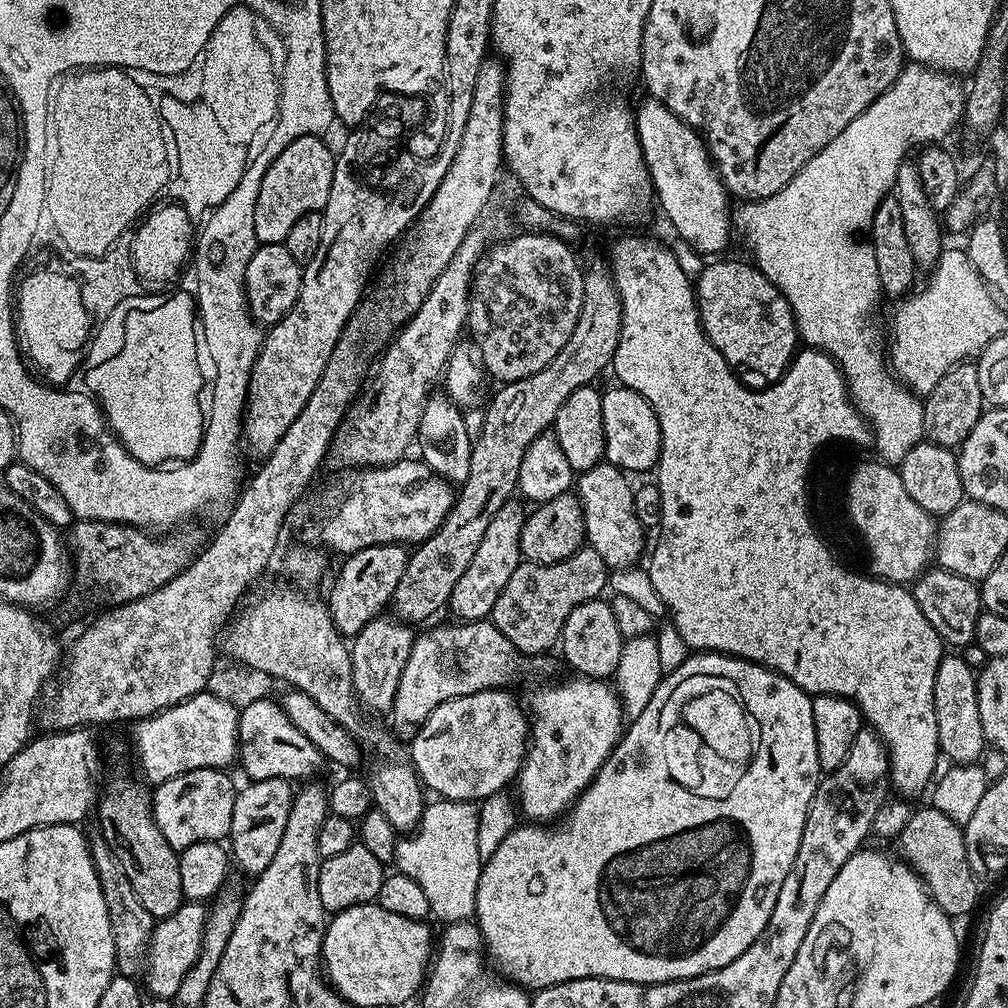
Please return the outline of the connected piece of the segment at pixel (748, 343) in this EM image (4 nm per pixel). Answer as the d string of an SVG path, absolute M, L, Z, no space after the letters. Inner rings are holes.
M716 258L713 262L705 263L704 268L700 271L700 275L694 280L694 295L696 297L696 309L700 312L700 325L704 327L704 333L708 341L715 346L722 354L722 358L726 358L726 362L731 364L733 369L741 370L745 368L748 372L753 372L756 376L761 376L764 382L775 382L788 371L797 351L798 351L798 337L796 335L796 319L790 310L790 302L786 302L783 294L774 286L774 282L770 282L763 276L759 268L753 266L751 263L743 264L740 260L720 260L724 258Z

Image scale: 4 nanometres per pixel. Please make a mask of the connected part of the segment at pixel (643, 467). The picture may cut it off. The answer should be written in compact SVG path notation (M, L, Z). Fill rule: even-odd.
M615 386L602 395L602 426L604 427L604 460L625 473L651 473L660 461L662 446L662 430L658 426L658 418L642 398L634 390L623 386Z

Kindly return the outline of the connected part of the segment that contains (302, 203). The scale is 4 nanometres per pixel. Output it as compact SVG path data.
M320 136L294 138L266 170L258 202L254 205L254 234L257 245L283 244L286 234L302 214L323 213L326 198L330 198L330 182L334 182L336 158L333 149L323 144Z

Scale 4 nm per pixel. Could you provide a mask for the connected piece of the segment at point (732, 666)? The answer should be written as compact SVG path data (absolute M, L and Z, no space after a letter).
M700 652L700 653L699 653L699 654L692 654L692 655L689 655L689 656L688 656L688 657L687 657L687 658L686 658L686 659L685 659L685 660L684 660L684 661L683 661L683 662L682 662L682 664L681 664L681 665L680 665L680 666L678 666L678 668L677 668L677 669L675 669L675 670L674 670L674 671L673 671L673 672L669 672L669 673L667 673L667 675L665 675L665 676L664 676L664 677L663 677L663 679L661 679L661 682L660 682L660 685L659 685L659 686L658 686L658 690L654 690L654 698L650 698L650 702L649 702L649 703L648 703L648 704L647 704L647 705L646 705L646 710L642 710L642 714L638 714L638 718L637 718L637 719L636 719L636 720L633 720L633 721L631 721L631 723L629 723L629 724L628 724L628 725L627 725L627 727L625 727L625 729L624 729L624 731L623 731L623 733L622 733L622 735L621 735L621 738L620 738L620 740L619 740L619 742L617 742L617 743L616 743L616 745L615 745L615 746L614 746L614 750L613 750L613 751L612 751L612 753L611 753L611 754L610 754L610 758L606 758L606 762L605 762L605 763L604 763L604 765L603 765L603 766L601 766L601 767L600 767L600 769L599 769L599 770L598 770L598 774L597 774L597 775L596 775L596 777L594 777L594 778L593 778L593 779L592 779L592 781L591 781L591 782L590 782L590 786L589 786L589 787L588 787L588 789L587 789L587 790L586 790L586 791L584 791L584 792L583 792L583 793L582 793L582 794L581 794L581 795L580 795L580 797L578 797L578 799L576 799L576 802L575 802L575 804L573 804L573 805L572 805L572 807L571 807L571 808L569 808L569 809L568 809L568 811L567 811L567 813L566 813L566 821L567 821L567 820L568 820L568 828L552 828L552 827L556 827L556 826L545 826L545 825L544 825L544 824L543 824L543 823L540 823L540 822L524 822L524 823L521 823L521 824L520 824L520 825L519 825L519 826L516 826L516 827L513 827L513 829L512 829L512 831L510 831L510 832L508 832L508 833L507 833L507 834L506 834L506 838L502 838L502 846L498 846L498 850L494 850L494 854L490 854L490 858L489 858L489 859L488 859L488 860L486 860L486 861L483 861L483 864L482 864L482 867L481 867L481 869L480 869L480 877L479 877L479 878L478 878L478 898L477 898L477 899L476 899L476 914L475 914L475 917L474 917L474 923L476 923L476 925L477 925L477 926L478 926L478 927L480 927L480 933L481 933L481 934L482 934L482 938L483 938L483 939L484 939L484 950L485 950L485 953L486 953L486 956L487 956L487 959L488 959L488 960L489 960L489 961L491 961L491 963L492 963L492 960L493 960L493 962L494 962L494 963L496 963L496 968L497 968L497 970L498 970L498 971L500 971L500 972L501 972L501 973L500 973L500 972L497 972L497 973L499 973L499 975L500 975L500 976L501 976L501 977L503 977L503 979L504 979L504 980L505 980L505 981L508 981L508 982L511 982L511 983L514 983L514 984L518 984L518 985L520 985L520 987L521 987L521 988L523 988L523 989L525 989L525 990L539 990L539 989L541 989L541 988L549 988L549 987L550 987L550 986L554 986L554 985L555 985L555 984L561 984L561 983L562 983L562 982L570 982L570 981L571 981L571 980L581 980L581 979L582 979L582 978L590 978L590 977L591 977L591 976L597 976L597 977L598 977L598 978L602 978L602 979L603 979L603 980L625 980L625 981L626 981L626 982L634 982L634 983L635 983L635 984L665 984L665 983L666 983L666 982L670 982L670 981L671 981L671 980L689 980L689 979L690 979L690 978L694 978L694 977L695 977L695 976L701 976L701 975L702 975L702 974L706 974L706 973L707 973L707 972L713 972L713 971L714 971L714 970L718 970L718 969L719 969L719 968L721 968L721 967L722 967L722 966L726 966L726 965L727 965L727 964L729 964L729 963L730 963L730 962L734 962L734 958L738 958L738 954L742 954L742 953L743 953L743 952L745 952L745 951L746 951L746 949L748 949L748 948L749 948L749 946L750 946L750 945L751 945L751 944L752 944L752 943L753 943L753 942L754 942L754 941L756 941L756 939L758 939L758 937L759 937L759 936L760 936L760 935L761 935L761 934L762 934L762 930L763 930L763 929L764 929L764 928L765 928L765 926L767 926L767 925L768 925L768 923L769 923L769 922L770 922L770 914L771 914L771 913L772 913L772 911L773 911L773 910L774 910L774 902L778 902L778 890L782 890L782 882L786 882L786 874L790 874L790 866L794 866L794 858L795 858L795 857L796 857L796 855L797 855L797 854L798 854L798 842L802 842L802 830L803 830L803 829L804 829L804 827L805 827L805 826L806 826L806 814L807 814L807 813L808 813L808 811L809 811L809 810L810 810L810 802L811 802L811 801L812 801L812 799L813 799L813 798L814 798L814 794L815 794L815 793L816 793L816 787L818 787L818 785L820 785L820 781L821 781L821 779L822 779L822 773L821 773L821 770L820 770L820 763L819 763L819 762L818 762L818 738L814 738L814 710L813 710L813 709L812 709L812 696L811 696L811 695L809 695L809 693L806 693L806 692L804 692L804 691L802 691L802 690L801 690L801 688L800 688L800 687L799 687L799 686L798 686L798 685L796 685L796 684L795 684L795 683L794 683L794 682L790 682L790 681L789 681L789 680L788 680L788 679L786 679L786 677L785 677L785 676L783 676L783 675L782 675L782 674L778 674L778 673L777 673L777 672L773 672L773 671L772 671L772 669L770 669L770 668L765 668L765 667L764 667L764 665L763 665L763 664L756 664L756 663L755 663L755 662L754 662L754 661L752 661L752 660L742 660L742 659L740 659L740 657L738 657L738 656L725 656L725 655L723 655L723 654L721 654L721 653L719 653L719 652Z

